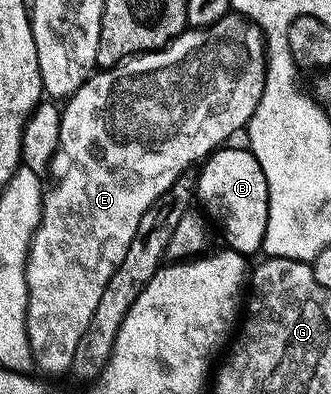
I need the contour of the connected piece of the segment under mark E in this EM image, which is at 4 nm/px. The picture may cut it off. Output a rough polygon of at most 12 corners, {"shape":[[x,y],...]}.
{"shape":[[238,16],[63,110],[28,340],[75,352],[150,208],[263,99]]}

